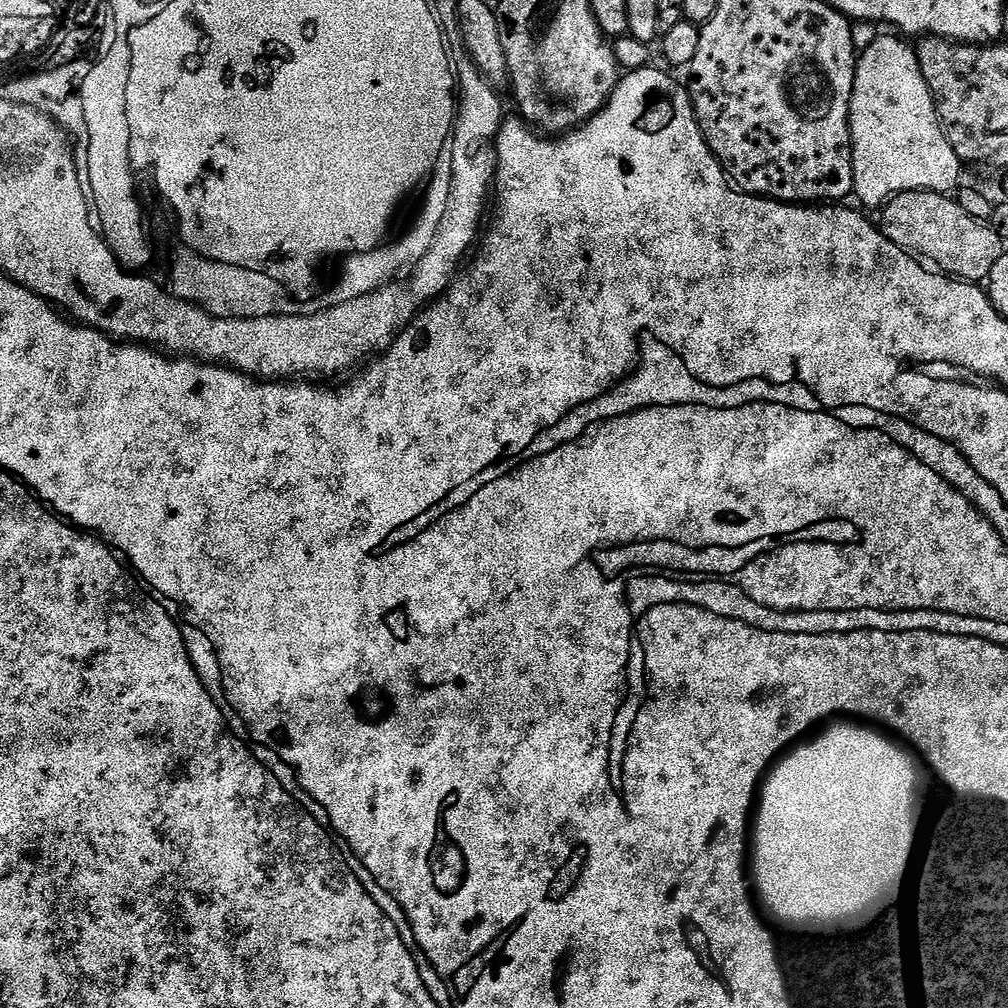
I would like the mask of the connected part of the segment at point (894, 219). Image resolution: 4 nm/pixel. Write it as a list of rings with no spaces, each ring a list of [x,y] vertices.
[[[900,192],[883,205],[880,214],[878,227],[886,238],[890,238],[890,242],[894,242],[909,254],[923,258],[929,265],[937,264],[932,266],[958,280],[987,281],[994,270],[994,262],[998,262],[1002,251],[1002,242],[991,223],[970,218],[970,214],[966,214],[966,210],[962,210],[962,206],[951,195],[942,192]]]

